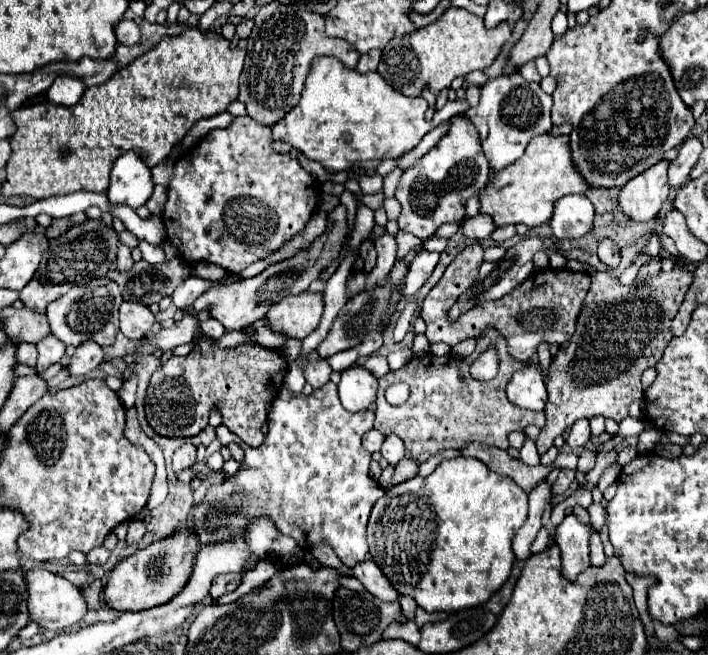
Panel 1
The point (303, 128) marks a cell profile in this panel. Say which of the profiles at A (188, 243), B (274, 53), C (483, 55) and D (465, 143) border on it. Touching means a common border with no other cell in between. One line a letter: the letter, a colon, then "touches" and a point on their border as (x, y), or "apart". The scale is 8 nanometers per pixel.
A: touches (272, 134)
B: touches (307, 77)
C: touches (393, 87)
D: touches (453, 115)

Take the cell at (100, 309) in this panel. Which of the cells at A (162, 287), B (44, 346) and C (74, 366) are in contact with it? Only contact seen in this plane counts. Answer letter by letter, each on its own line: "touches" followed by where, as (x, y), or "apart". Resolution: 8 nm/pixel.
A: touches (117, 284)
B: touches (59, 339)
C: touches (92, 341)

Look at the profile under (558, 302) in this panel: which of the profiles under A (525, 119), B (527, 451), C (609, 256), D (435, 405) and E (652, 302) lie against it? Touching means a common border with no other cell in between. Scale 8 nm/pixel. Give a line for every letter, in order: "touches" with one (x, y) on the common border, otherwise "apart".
A: apart
B: apart
C: apart
D: touches (505, 342)
E: touches (579, 311)

